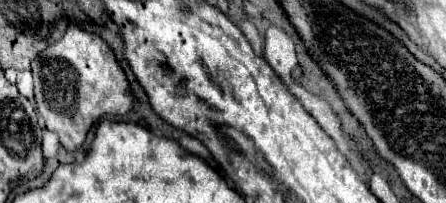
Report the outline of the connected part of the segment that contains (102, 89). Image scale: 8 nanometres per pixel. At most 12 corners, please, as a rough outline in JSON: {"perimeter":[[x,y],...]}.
{"perimeter":[[68,24],[32,62],[34,98],[66,150],[132,108],[96,34]]}

